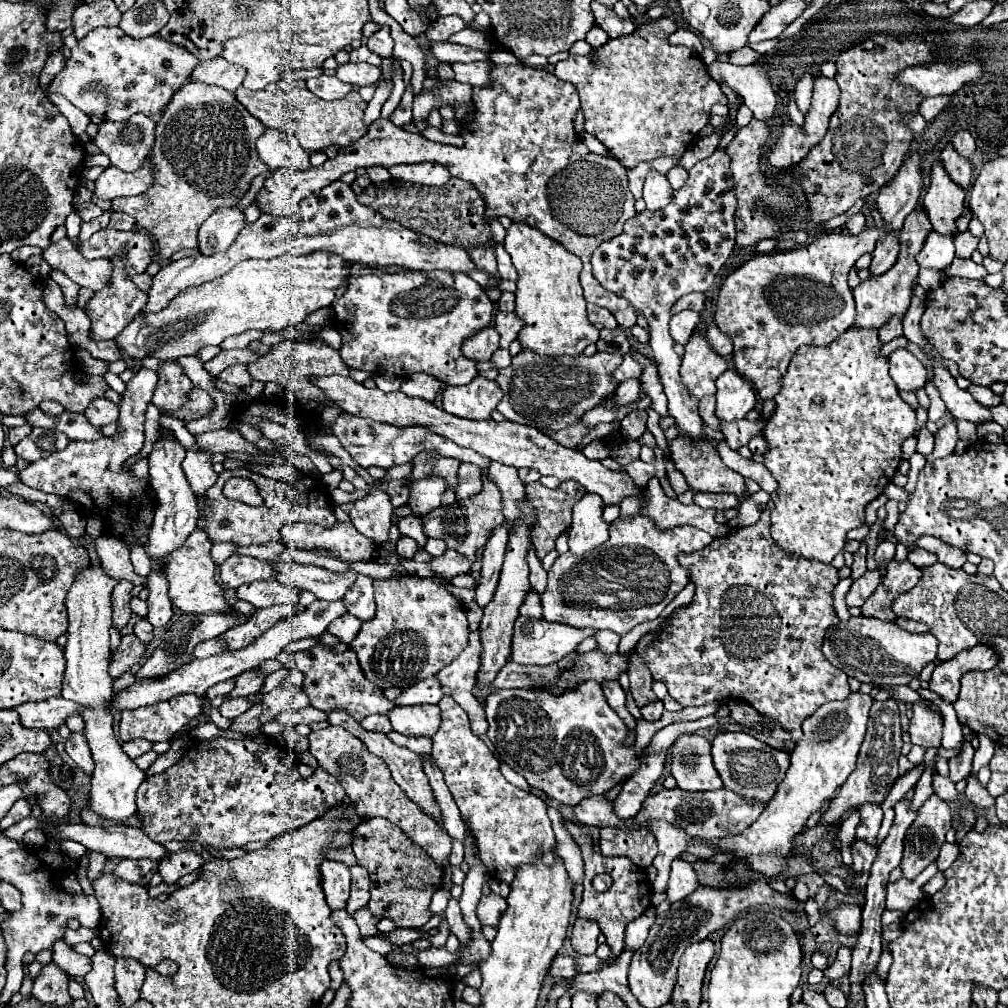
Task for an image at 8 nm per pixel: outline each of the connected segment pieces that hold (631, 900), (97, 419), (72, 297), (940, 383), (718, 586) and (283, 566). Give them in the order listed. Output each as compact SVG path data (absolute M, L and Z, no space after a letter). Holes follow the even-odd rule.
M565 819L563 821L569 835L573 837L573 841L579 845L581 849L581 857L583 857L583 863L585 863L585 875L583 875L583 901L579 903L579 911L577 911L577 917L579 919L591 919L591 921L597 921L601 933L607 937L607 945L611 949L611 957L617 957L623 953L625 949L625 927L641 917L645 913L645 909L651 905L651 881L645 873L645 869L637 867L633 861L629 861L627 857L605 857L601 855L599 851L593 851L593 835L587 833L583 827L575 825L573 821ZM597 873L609 873L611 879L613 879L613 885L605 891L605 893L597 893L591 885L593 877ZM649 881L649 883L647 883Z
M95 397L89 403L89 407L85 411L85 417L93 427L103 427L107 423L115 423L117 421L117 417L119 417L117 411L119 411L119 405L107 401L105 397Z
M53 269L53 271L49 273L49 277L59 283L61 291L63 291L63 297L65 297L65 305L67 305L67 307L73 307L73 305L77 303L79 285L75 285L75 281L71 281L69 277L63 277L63 273L59 273L57 269Z
M931 361L933 369L935 369L935 379L933 383L937 385L939 393L941 393L941 399L945 401L947 409L951 411L951 415L955 419L965 419L965 421L971 421L975 425L981 425L981 423L989 423L993 421L991 417L991 411L983 405L979 405L965 389L959 389L955 379L947 373L945 367L941 367L939 363Z
M765 511L759 519L759 523L751 525L751 527L743 527L743 529L735 529L735 531L729 531L725 537L715 537L713 545L709 545L707 549L701 549L699 553L691 553L691 555L679 555L679 563L683 567L689 569L691 573L691 581L697 585L697 591L695 591L695 597L693 601L687 605L687 607L679 607L675 611L675 617L669 617L667 621L671 621L671 629L667 629L667 633L655 641L655 645L647 645L647 651L643 649L641 659L647 663L647 667L651 669L653 673L653 679L657 681L663 681L667 685L667 691L669 695L681 703L683 707L695 707L695 705L707 705L707 703L713 703L713 701L745 701L749 703L751 707L755 707L761 715L765 717L771 717L773 721L781 723L789 733L791 733L791 739L793 741L799 741L799 737L803 737L801 733L801 723L803 719L807 719L809 715L813 715L823 703L829 703L829 701L843 701L851 695L851 689L849 689L849 683L847 683L847 675L833 667L825 657L823 657L823 637L825 637L825 631L829 627L835 627L839 625L839 617L835 615L835 609L833 609L833 589L835 585L839 583L839 575L837 575L837 569L833 565L823 565L821 561L811 561L811 559L801 559L801 557L791 557L789 553L783 553L775 541L771 539L769 535L769 511Z
M277 561L275 563L275 579L283 585L297 587L301 591L311 591L317 599L331 599L337 601L351 589L357 573L345 571L345 573L333 573L315 565L299 565L299 563L287 563Z

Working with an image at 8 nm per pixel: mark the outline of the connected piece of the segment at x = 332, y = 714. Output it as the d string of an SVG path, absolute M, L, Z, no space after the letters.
M341 709L329 711L329 713L327 713L327 721L329 721L329 725L341 725L341 727L345 727L345 729L351 731L355 737L359 737L359 739L365 743L365 747L367 747L373 755L381 757L381 759L385 761L385 765L389 767L389 771L391 771L393 781L405 791L405 795L407 795L413 803L417 803L417 805L423 809L423 813L427 813L429 817L433 817L433 819L441 825L441 829L445 829L445 827L443 827L441 809L439 809L439 805L437 805L437 799L435 799L433 789L431 789L431 785L429 785L429 779L427 779L427 775L423 773L423 765L419 765L419 755L417 755L417 753L413 753L413 751L409 751L409 749L405 749L405 747L399 747L399 745L391 743L385 733L365 731L351 715L347 715L347 713L341 711Z

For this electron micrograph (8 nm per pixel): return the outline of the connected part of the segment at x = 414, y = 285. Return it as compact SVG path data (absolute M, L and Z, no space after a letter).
M403 271L395 275L389 273L351 275L347 293L331 307L335 311L333 325L343 337L343 347L339 349L339 353L347 367L395 377L409 377L411 373L423 371L435 375L439 381L447 385L471 383L479 375L477 363L461 353L461 343L475 331L491 325L493 303L489 301L481 285L475 283L465 273Z

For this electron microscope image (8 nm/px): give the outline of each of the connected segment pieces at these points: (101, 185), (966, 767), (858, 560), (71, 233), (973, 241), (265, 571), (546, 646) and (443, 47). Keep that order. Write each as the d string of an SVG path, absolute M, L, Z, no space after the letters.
M149 157L145 159L145 163L137 171L131 171L131 173L121 171L111 165L95 181L95 195L99 199L141 195L153 185L153 171L155 171L155 167Z
M971 743L963 745L963 751L949 761L949 779L953 783L959 783L961 779L971 775L971 761L973 761L973 747Z
M861 541L861 547L853 553L855 561L851 565L851 571L853 571L851 579L859 579L867 571L867 567L865 567L865 553L867 553L867 547L865 547L865 541Z
M73 211L73 213L67 217L67 221L65 221L67 237L69 237L71 241L77 241L77 237L79 237L79 225L81 225L81 217Z
M969 231L961 232L953 238L955 249L957 249L957 257L969 259L971 253L977 249L979 239L973 237Z
M231 555L221 565L221 581L225 587L241 587L243 583L261 581L261 579L273 579L271 577L271 565L269 561L259 561L245 555Z
M519 615L515 621L511 657L515 663L523 663L523 665L553 665L561 661L565 655L577 651L577 645L591 635L595 635L595 629L575 629L569 625L555 625L541 619L529 619Z
M433 43L431 45L433 55L439 61L447 61L447 63L471 63L471 61L489 61L489 51L479 51L479 49L469 49L463 45L455 45L455 43Z

